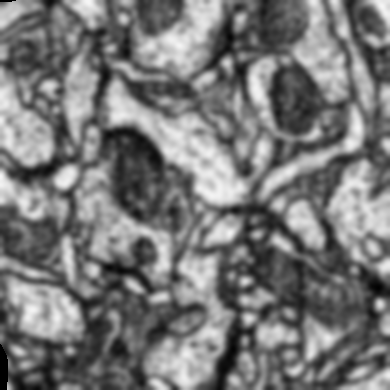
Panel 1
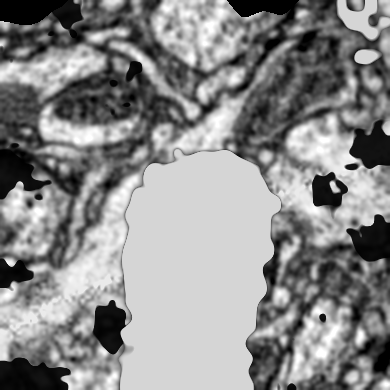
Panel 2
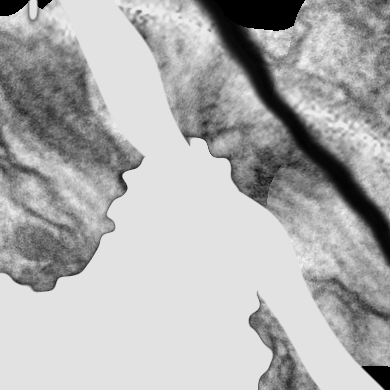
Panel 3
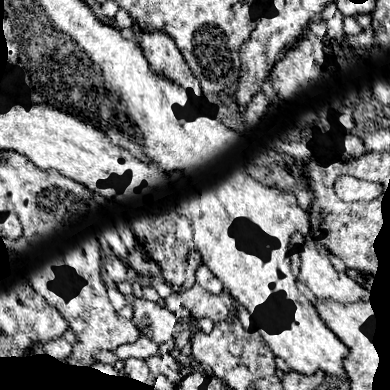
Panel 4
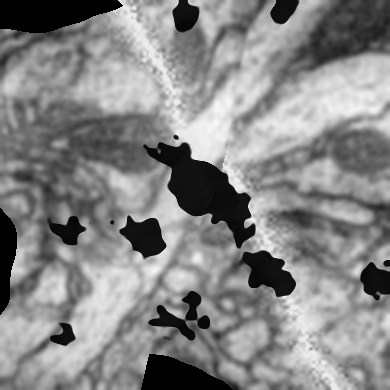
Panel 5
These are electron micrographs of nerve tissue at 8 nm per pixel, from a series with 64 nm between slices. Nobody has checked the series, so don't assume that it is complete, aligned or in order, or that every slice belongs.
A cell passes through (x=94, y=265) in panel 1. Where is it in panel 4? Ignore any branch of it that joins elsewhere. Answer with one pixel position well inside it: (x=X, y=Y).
(x=114, y=268)

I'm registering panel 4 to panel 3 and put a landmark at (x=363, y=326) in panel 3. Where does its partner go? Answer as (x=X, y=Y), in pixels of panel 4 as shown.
(x=342, y=317)

